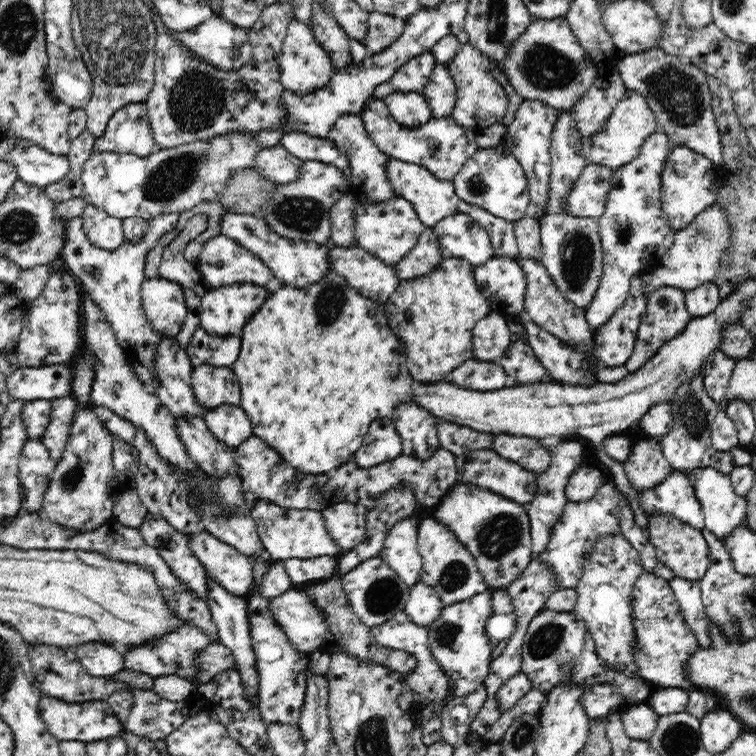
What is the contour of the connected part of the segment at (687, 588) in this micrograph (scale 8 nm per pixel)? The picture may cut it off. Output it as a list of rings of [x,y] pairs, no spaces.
[[[674,577],[669,580],[671,589],[675,594],[679,607],[688,623],[690,630],[695,633],[695,639],[702,648],[710,648],[712,639],[708,635],[709,616],[706,614],[702,599],[699,582]]]

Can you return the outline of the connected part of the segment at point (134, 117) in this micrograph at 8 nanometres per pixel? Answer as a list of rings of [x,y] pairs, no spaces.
[[[128,103],[108,121],[103,135],[95,138],[93,152],[135,154],[144,158],[160,148],[152,135],[145,103]]]

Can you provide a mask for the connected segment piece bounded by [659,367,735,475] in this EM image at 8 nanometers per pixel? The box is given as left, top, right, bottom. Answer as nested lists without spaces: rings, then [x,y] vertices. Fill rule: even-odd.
[[[698,368],[690,382],[680,384],[676,394],[669,400],[673,428],[666,436],[659,438],[660,446],[666,460],[674,471],[684,471],[712,467],[722,474],[729,474],[734,469],[732,458],[728,451],[715,450],[711,443],[711,428],[718,411],[723,410],[723,405],[716,404],[705,391],[703,369]]]

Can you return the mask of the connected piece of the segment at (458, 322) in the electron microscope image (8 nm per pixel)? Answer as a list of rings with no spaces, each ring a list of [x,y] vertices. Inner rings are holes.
[[[447,258],[438,268],[414,280],[400,280],[385,302],[388,320],[408,350],[407,369],[419,383],[442,381],[464,361],[473,358],[473,330],[491,312],[489,300],[480,292],[473,265]],[[410,312],[410,319],[404,314]]]

